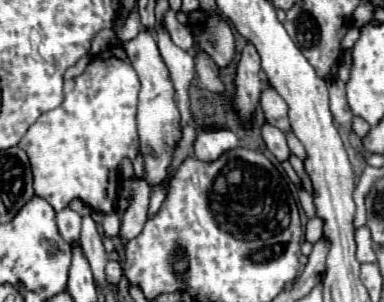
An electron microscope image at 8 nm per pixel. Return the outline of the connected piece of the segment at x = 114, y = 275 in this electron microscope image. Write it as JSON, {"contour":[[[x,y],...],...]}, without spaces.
{"contour":[[[110,261],[110,263],[106,265],[106,281],[108,281],[110,285],[118,285],[120,277],[122,277],[122,267],[120,267],[120,263],[118,263],[118,261]]]}

